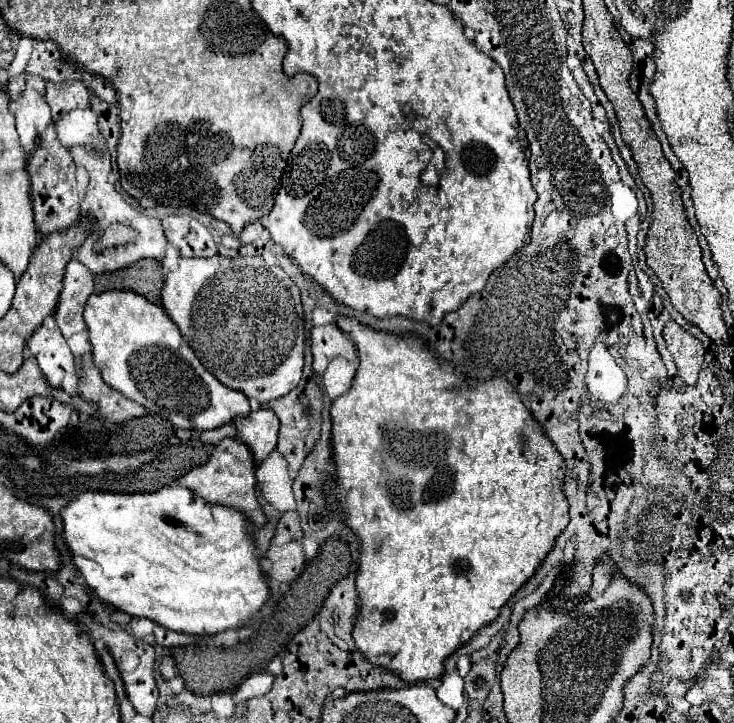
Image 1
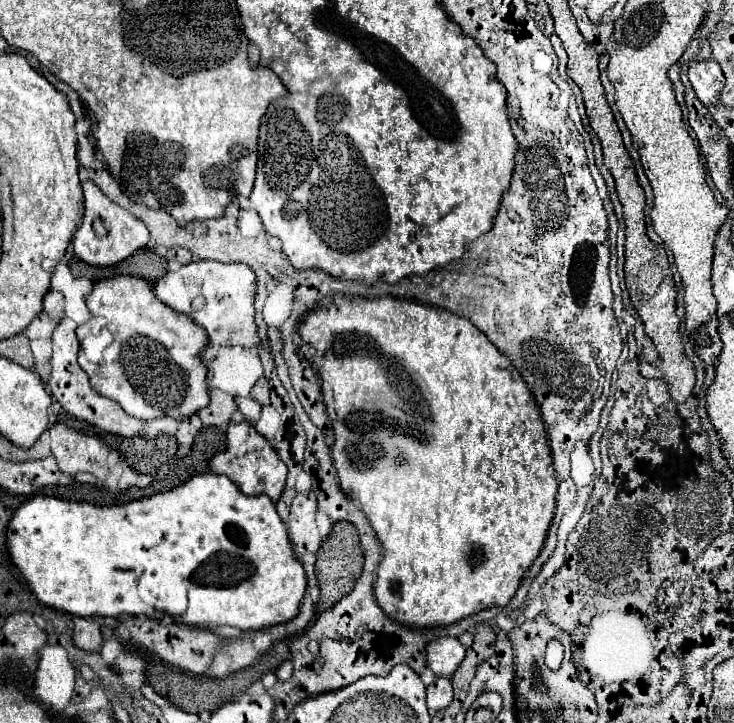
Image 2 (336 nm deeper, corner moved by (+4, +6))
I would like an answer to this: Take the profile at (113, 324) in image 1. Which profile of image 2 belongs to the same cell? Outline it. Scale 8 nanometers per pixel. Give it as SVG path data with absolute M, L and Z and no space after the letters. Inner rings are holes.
M114 276L98 280L86 298L86 306L90 310L90 318L82 326L78 326L78 340L82 342L86 336L100 332L100 328L110 330L110 334L114 336L114 342L104 350L100 362L88 360L84 352L80 352L78 358L80 366L90 376L92 388L98 394L118 402L126 414L142 420L152 420L162 414L174 420L184 420L208 406L208 368L202 362L202 352L210 344L208 336L190 318L176 314L172 308L160 302L148 282L136 276Z

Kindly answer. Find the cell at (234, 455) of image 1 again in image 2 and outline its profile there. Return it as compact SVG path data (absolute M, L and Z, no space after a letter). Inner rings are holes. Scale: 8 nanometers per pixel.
M230 422L228 426L228 442L226 442L226 450L218 452L210 462L208 468L214 474L224 474L228 476L246 496L258 496L258 494L266 494L270 496L274 502L278 502L284 484L286 484L286 466L280 460L280 456L274 452L274 448L270 446L270 442L260 436L254 426L250 422Z

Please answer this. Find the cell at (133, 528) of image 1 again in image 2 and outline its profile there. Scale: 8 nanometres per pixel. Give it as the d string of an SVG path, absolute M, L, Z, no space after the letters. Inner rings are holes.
M196 474L188 482L168 490L160 492L142 500L132 500L128 504L120 506L98 506L98 504L88 504L88 502L76 502L76 500L60 500L54 496L44 496L38 494L36 498L24 502L16 514L12 516L8 524L8 552L10 558L16 566L16 570L24 576L28 582L28 588L36 594L36 598L52 606L56 610L70 612L74 616L112 616L118 618L122 614L126 616L148 616L154 620L164 620L170 618L172 622L178 624L188 624L188 626L204 626L204 628L218 628L218 626L234 626L242 632L250 630L260 630L268 628L280 622L288 622L298 614L300 602L306 592L306 574L302 564L294 558L292 546L288 542L286 528L276 514L274 502L268 496L244 496L238 486L228 480L226 476L218 474Z

